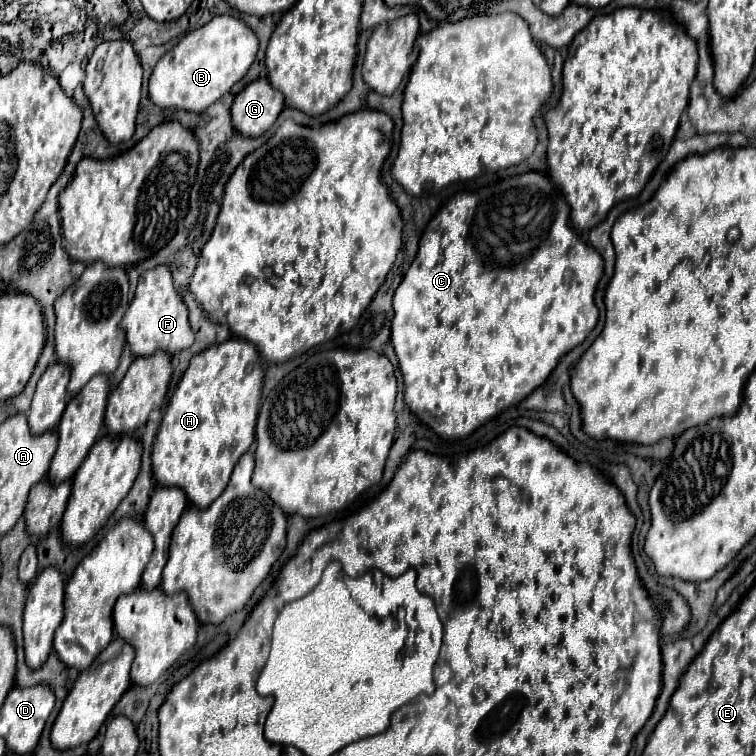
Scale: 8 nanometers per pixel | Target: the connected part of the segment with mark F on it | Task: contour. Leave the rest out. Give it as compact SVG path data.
M156 266L140 276L136 296L130 302L126 316L122 318L122 330L126 332L126 342L130 344L132 356L152 356L158 350L174 356L194 344L194 332L188 322L188 308L178 296L172 284L172 274L166 266Z

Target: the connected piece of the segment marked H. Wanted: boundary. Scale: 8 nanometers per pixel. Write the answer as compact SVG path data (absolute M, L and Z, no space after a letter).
M230 338L190 360L172 394L152 448L152 468L160 486L178 486L196 508L208 508L228 486L238 458L252 446L264 370L254 344Z

